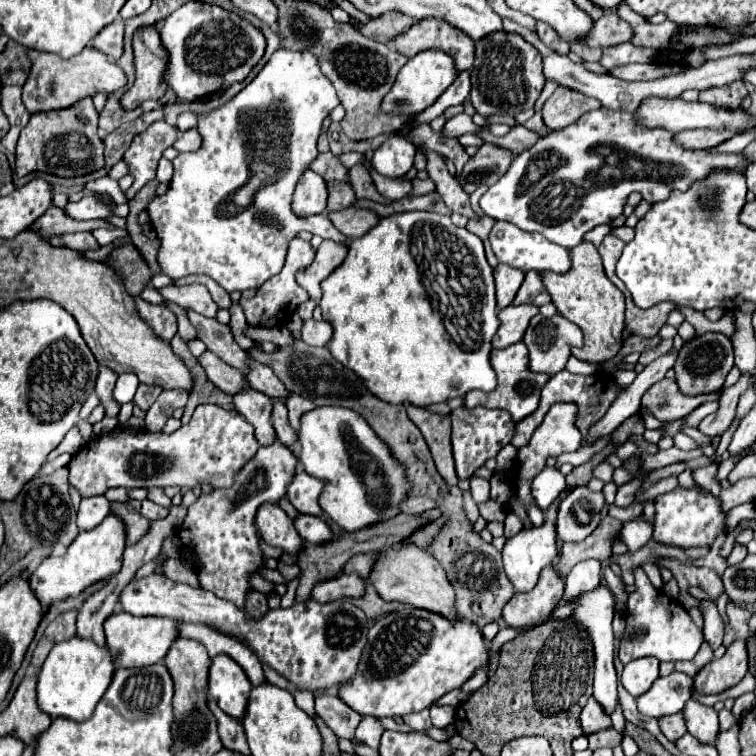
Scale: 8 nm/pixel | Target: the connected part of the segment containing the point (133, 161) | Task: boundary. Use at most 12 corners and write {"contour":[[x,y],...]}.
{"contour":[[156,121],[134,137],[124,161],[134,185],[128,201],[156,177],[164,149],[174,145],[176,127]]}

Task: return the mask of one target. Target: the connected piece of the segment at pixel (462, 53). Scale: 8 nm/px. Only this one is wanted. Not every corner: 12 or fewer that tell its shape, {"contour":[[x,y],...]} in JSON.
{"contour":[[422,19],[394,37],[408,57],[444,49],[458,71],[474,63],[474,41],[442,19]]}

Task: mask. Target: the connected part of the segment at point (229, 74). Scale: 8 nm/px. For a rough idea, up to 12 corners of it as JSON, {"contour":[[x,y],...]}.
{"contour":[[186,1],[164,21],[166,81],[196,101],[244,81],[266,49],[234,11]]}

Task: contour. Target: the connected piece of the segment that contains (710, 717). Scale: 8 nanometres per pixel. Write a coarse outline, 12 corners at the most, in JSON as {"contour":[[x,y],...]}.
{"contour":[[690,699],[684,721],[690,735],[702,743],[714,743],[718,715]]}

